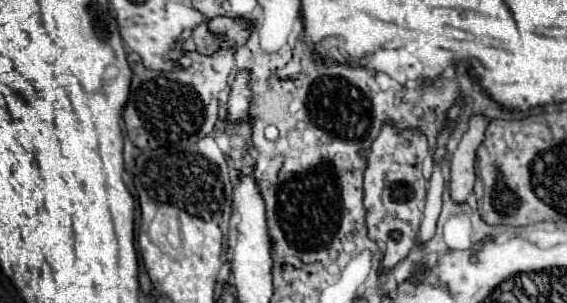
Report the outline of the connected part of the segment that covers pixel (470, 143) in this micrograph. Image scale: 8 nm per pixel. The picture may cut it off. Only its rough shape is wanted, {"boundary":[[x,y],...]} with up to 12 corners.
{"boundary":[[471,115],[451,157],[449,193],[465,203],[475,183],[475,151],[489,119]]}

